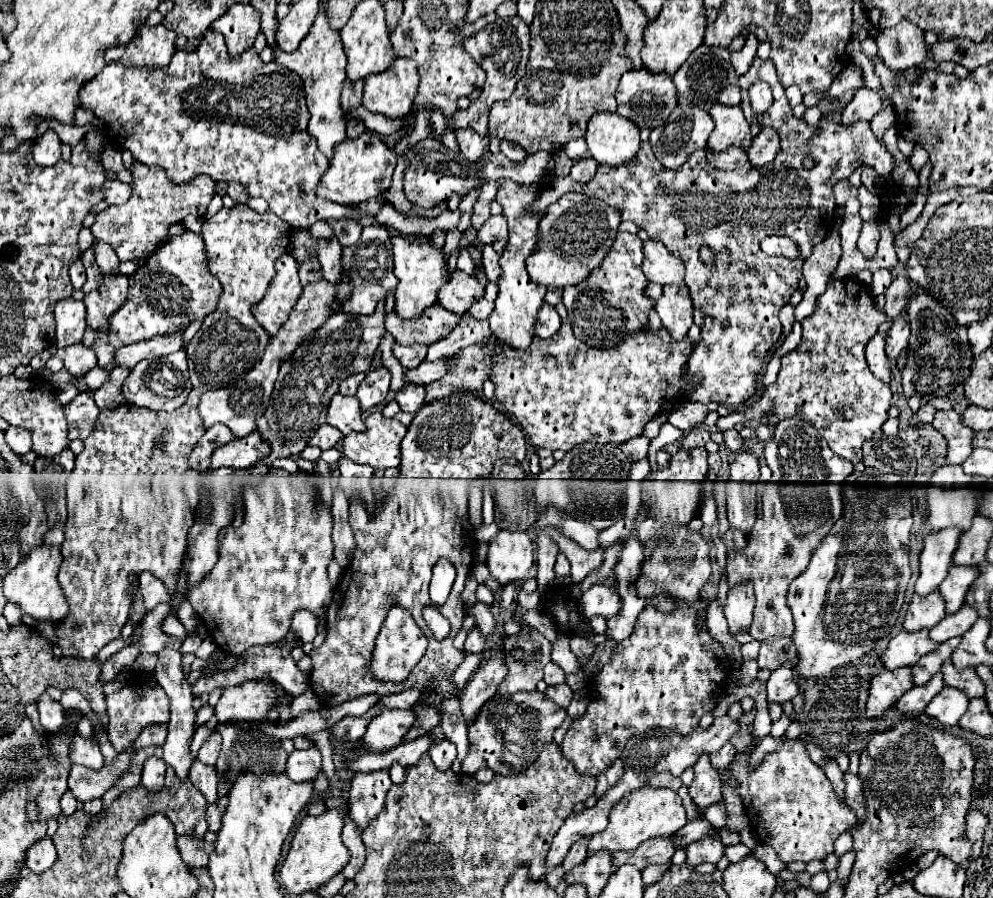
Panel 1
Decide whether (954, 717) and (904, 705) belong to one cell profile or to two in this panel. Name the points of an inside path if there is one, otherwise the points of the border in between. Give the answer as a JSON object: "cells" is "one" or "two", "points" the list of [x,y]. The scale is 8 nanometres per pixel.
{"cells":"two","points":[[925,711],[926,706],[928,706],[928,704],[940,693],[940,690],[942,690],[942,688],[944,688],[945,685]]}

